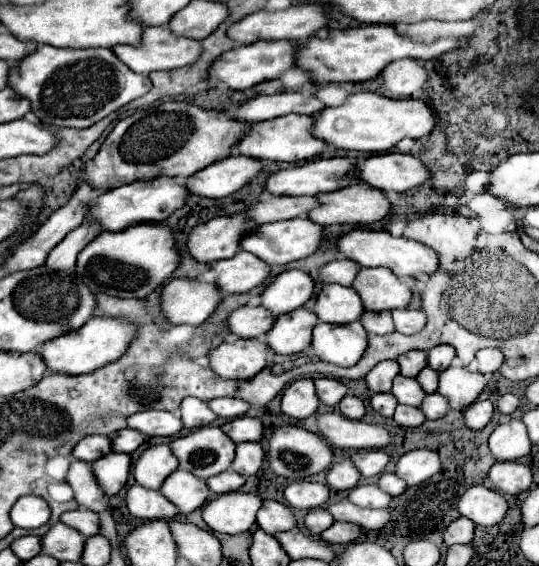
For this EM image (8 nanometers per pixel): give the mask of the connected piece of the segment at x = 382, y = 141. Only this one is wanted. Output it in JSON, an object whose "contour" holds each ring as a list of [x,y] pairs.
{"contour":[[[373,92],[351,94],[345,104],[335,108],[325,108],[319,112],[313,134],[327,144],[343,150],[359,150],[359,152],[387,152],[399,140],[411,138],[419,140],[427,136],[435,128],[433,110],[421,100],[393,100]]]}

